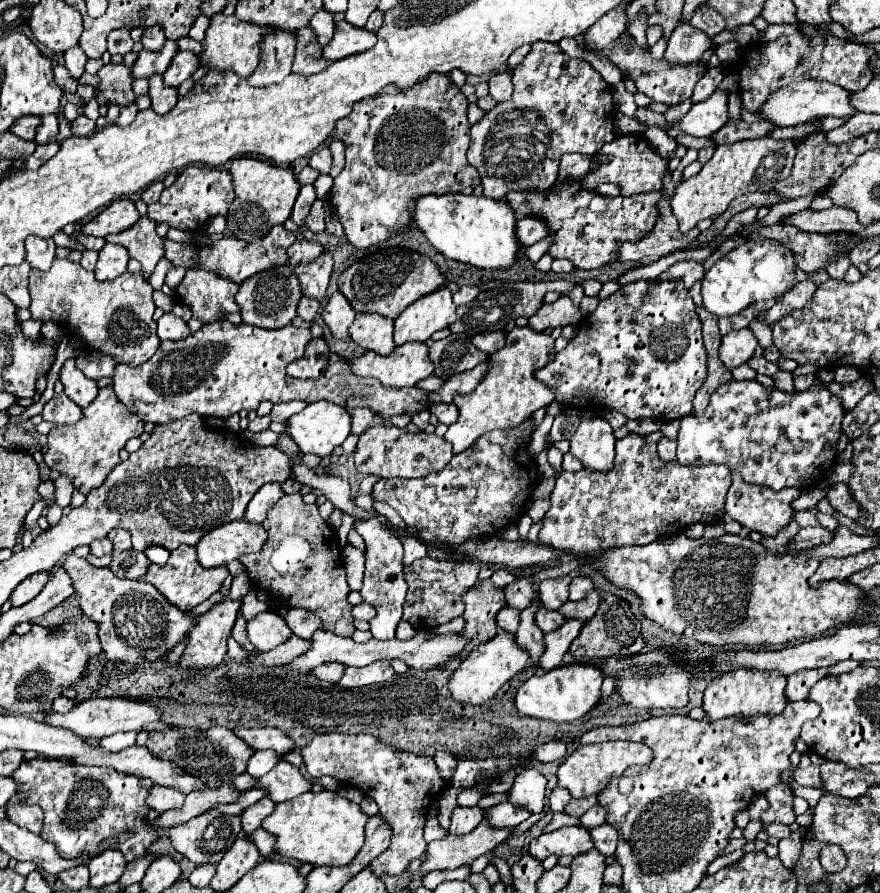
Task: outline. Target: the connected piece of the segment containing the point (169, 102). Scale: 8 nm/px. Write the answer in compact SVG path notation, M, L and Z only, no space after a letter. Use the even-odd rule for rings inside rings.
M157 74L157 76L151 76L151 82L149 82L149 96L151 96L151 108L157 112L157 114L167 114L179 100L179 94L177 94L177 88L169 88L165 86L163 82L163 76Z

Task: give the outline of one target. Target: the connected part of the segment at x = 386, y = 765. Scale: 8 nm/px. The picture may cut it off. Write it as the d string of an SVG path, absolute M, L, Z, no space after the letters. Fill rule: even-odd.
M319 734L303 748L303 760L313 778L331 776L341 784L359 788L365 796L373 798L379 806L381 820L391 826L391 844L377 856L369 866L373 874L397 876L419 856L425 854L427 842L423 838L423 826L431 800L437 800L443 794L443 780L439 770L429 756L415 756L411 752L393 750L385 746L375 736L369 734Z

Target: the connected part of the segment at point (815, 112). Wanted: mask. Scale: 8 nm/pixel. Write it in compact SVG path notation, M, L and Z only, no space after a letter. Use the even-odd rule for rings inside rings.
M807 80L807 82L787 84L785 88L779 88L777 92L773 92L773 96L769 96L769 100L765 100L765 106L761 106L757 110L757 114L761 116L761 120L767 120L775 126L797 126L797 124L805 124L817 116L845 118L845 116L853 116L857 112L849 104L849 96L851 96L851 92L839 88L837 84Z

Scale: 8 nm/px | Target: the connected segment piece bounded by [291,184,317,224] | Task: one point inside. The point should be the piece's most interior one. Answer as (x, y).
(306, 197)

